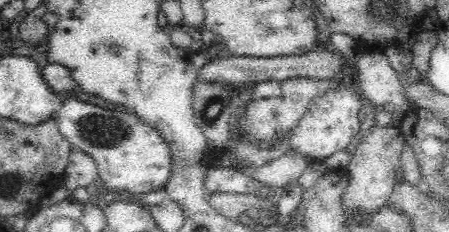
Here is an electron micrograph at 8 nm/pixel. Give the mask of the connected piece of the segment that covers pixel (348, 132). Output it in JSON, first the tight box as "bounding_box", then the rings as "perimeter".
{"bounding_box":[289,85,364,161],"perimeter":[[[340,85],[338,89],[332,91],[331,95],[328,93],[318,94],[309,103],[308,109],[304,112],[304,115],[300,118],[300,121],[298,121],[296,127],[293,127],[289,131],[289,146],[296,151],[296,153],[304,155],[304,157],[315,157],[315,159],[322,161],[329,155],[334,155],[336,151],[346,149],[350,141],[352,141],[352,139],[358,135],[358,131],[360,131],[361,122],[358,113],[360,113],[364,105],[364,100],[354,87]]]}

